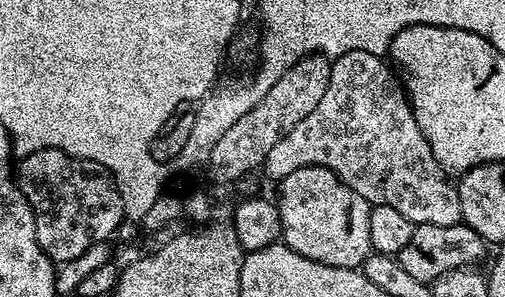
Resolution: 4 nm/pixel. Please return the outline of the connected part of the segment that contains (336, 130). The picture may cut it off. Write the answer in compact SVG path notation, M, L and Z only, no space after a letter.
M350 51L349 53L343 53L341 57L335 58L332 61L330 87L326 87L326 95L322 95L318 107L314 107L314 111L310 111L310 115L306 115L306 119L302 119L302 123L295 125L285 137L278 139L278 143L274 143L274 148L270 150L270 155L266 155L262 166L262 173L265 173L268 177L273 177L273 182L279 183L283 177L290 175L290 171L298 171L302 167L310 167L311 165L326 167L330 171L337 173L351 189L358 191L358 195L362 195L362 199L366 199L369 205L394 207L396 211L401 212L406 219L410 219L412 224L416 226L454 226L459 224L462 221L462 215L457 188L451 181L451 178L434 159L434 155L430 151L430 145L426 143L426 139L414 119L412 107L408 104L403 84L398 80L397 74L393 70L392 73L388 70L387 64L389 65L389 62L384 57L375 57L366 51Z

